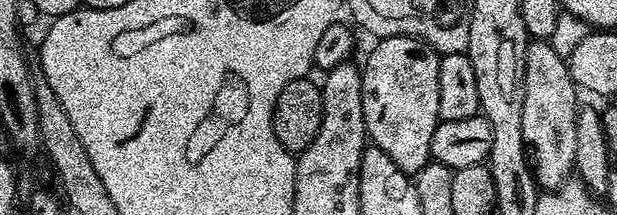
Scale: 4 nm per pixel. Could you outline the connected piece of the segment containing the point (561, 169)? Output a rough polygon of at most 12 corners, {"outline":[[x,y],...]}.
{"outline":[[530,39],[523,142],[545,190],[570,179],[579,88],[550,41]]}

